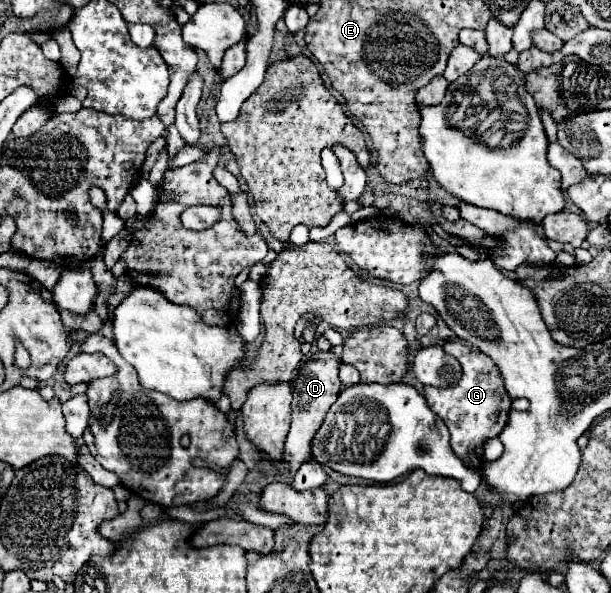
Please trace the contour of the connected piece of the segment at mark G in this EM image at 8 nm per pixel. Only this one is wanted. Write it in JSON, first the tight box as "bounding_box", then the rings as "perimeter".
{"bounding_box":[423,341,511,467],"perimeter":[[[447,341],[443,349],[445,353],[459,359],[459,363],[463,365],[463,377],[451,389],[425,387],[423,395],[429,407],[449,427],[451,449],[455,451],[455,455],[463,459],[463,463],[467,463],[469,467],[479,467],[483,461],[483,443],[491,437],[497,437],[507,423],[507,415],[511,411],[511,397],[503,385],[499,367],[485,353],[479,353],[477,349],[459,341]]]}

